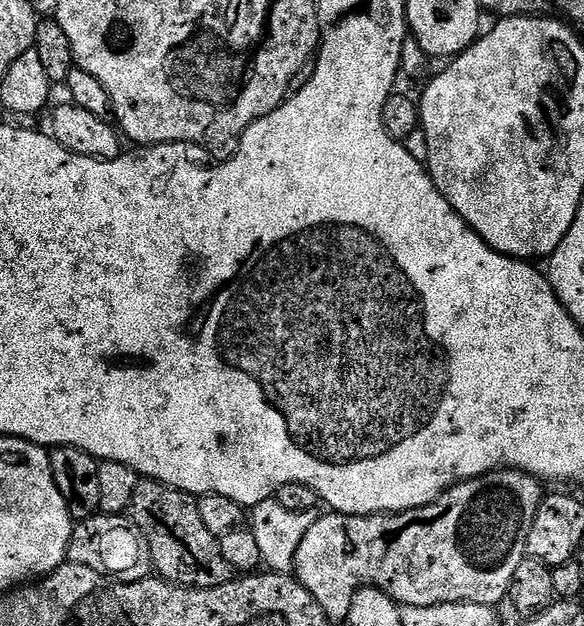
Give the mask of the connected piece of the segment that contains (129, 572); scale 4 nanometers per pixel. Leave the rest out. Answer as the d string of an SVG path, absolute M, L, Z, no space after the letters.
M97 514L88 520L81 520L73 527L72 542L68 547L68 560L78 566L90 566L90 570L100 572L121 584L133 584L147 580L153 575L150 542L142 530L127 515L104 516Z

